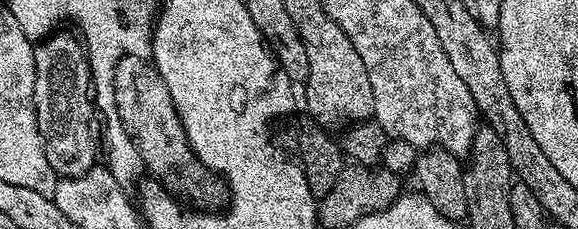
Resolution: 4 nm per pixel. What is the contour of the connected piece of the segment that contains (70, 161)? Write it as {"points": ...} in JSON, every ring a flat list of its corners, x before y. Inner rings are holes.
{"points":[[54,32,33,48,35,56,35,92,39,136,51,168,61,178,74,178,93,169,97,150,93,147,93,130,89,121,95,118,95,99,91,93,89,56,76,33]]}

